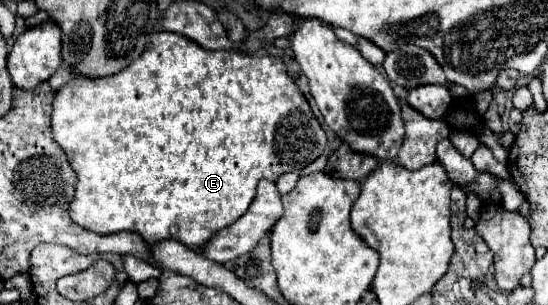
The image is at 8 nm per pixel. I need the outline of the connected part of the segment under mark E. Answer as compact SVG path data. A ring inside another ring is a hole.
M153 32L147 36L145 50L141 56L129 64L125 70L105 76L105 78L91 78L91 76L77 76L75 80L67 82L63 88L55 92L53 100L53 114L51 114L53 138L57 144L63 146L73 170L77 172L77 190L75 200L71 202L71 218L79 226L97 232L97 234L115 234L121 230L131 230L143 236L147 242L157 242L163 238L173 238L187 244L189 248L199 248L207 242L217 230L233 224L245 210L249 208L255 186L261 178L277 180L281 174L291 170L301 170L319 158L327 148L327 136L315 118L309 102L287 74L287 66L281 58L259 56L259 54L241 54L237 50L205 50L191 42L189 38L181 38L181 34L173 32Z

